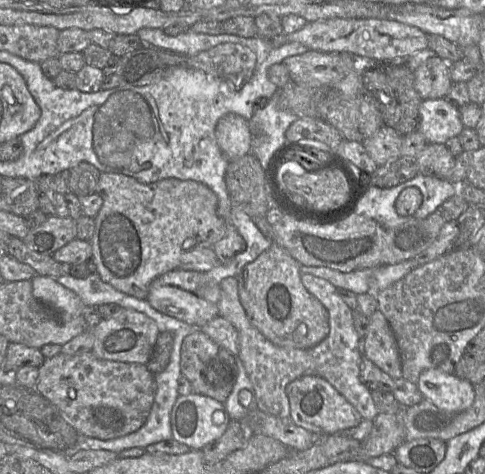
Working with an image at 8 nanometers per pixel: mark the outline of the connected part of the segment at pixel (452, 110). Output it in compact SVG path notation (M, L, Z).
M446 98L422 100L419 106L420 132L427 143L445 144L452 137L459 136L464 126L459 108Z

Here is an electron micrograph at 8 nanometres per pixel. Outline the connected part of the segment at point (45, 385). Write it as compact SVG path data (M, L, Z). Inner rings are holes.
M91 351L78 355L60 352L46 358L39 367L35 389L60 410L80 435L110 440L133 433L146 422L156 394L156 381L155 374L144 364L100 359Z

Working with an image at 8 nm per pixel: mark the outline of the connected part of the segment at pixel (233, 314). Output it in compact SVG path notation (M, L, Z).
M303 273L305 288L326 308L329 314L329 334L319 344L307 349L287 348L273 344L250 322L238 294L237 277L228 277L220 283L219 316L231 322L239 333L238 358L243 363L253 385L255 408L276 417L290 418L287 385L305 375L320 376L327 380L362 416L373 421L379 411L373 401L371 390L360 381L362 355L359 350L360 336L354 326L351 308L329 281L312 274Z

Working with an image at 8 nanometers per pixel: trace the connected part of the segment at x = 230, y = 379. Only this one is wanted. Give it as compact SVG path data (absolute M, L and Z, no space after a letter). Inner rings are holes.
M201 329L185 337L181 347L181 373L193 386L193 392L211 397L225 404L238 375L236 356L218 345Z

